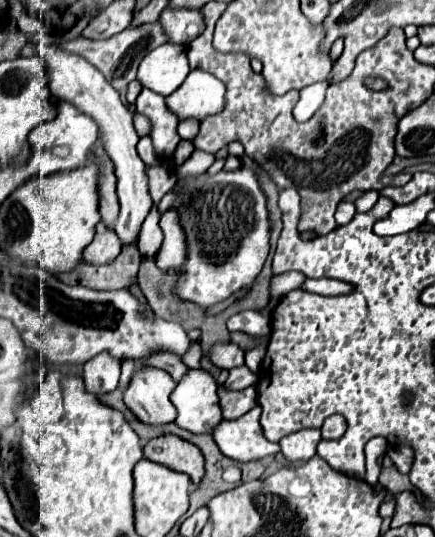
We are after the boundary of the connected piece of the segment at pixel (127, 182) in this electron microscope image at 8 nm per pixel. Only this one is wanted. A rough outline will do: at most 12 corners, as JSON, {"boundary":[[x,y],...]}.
{"boundary":[[28,41],[56,99],[94,117],[118,179],[122,243],[152,209],[134,115],[102,73]]}

